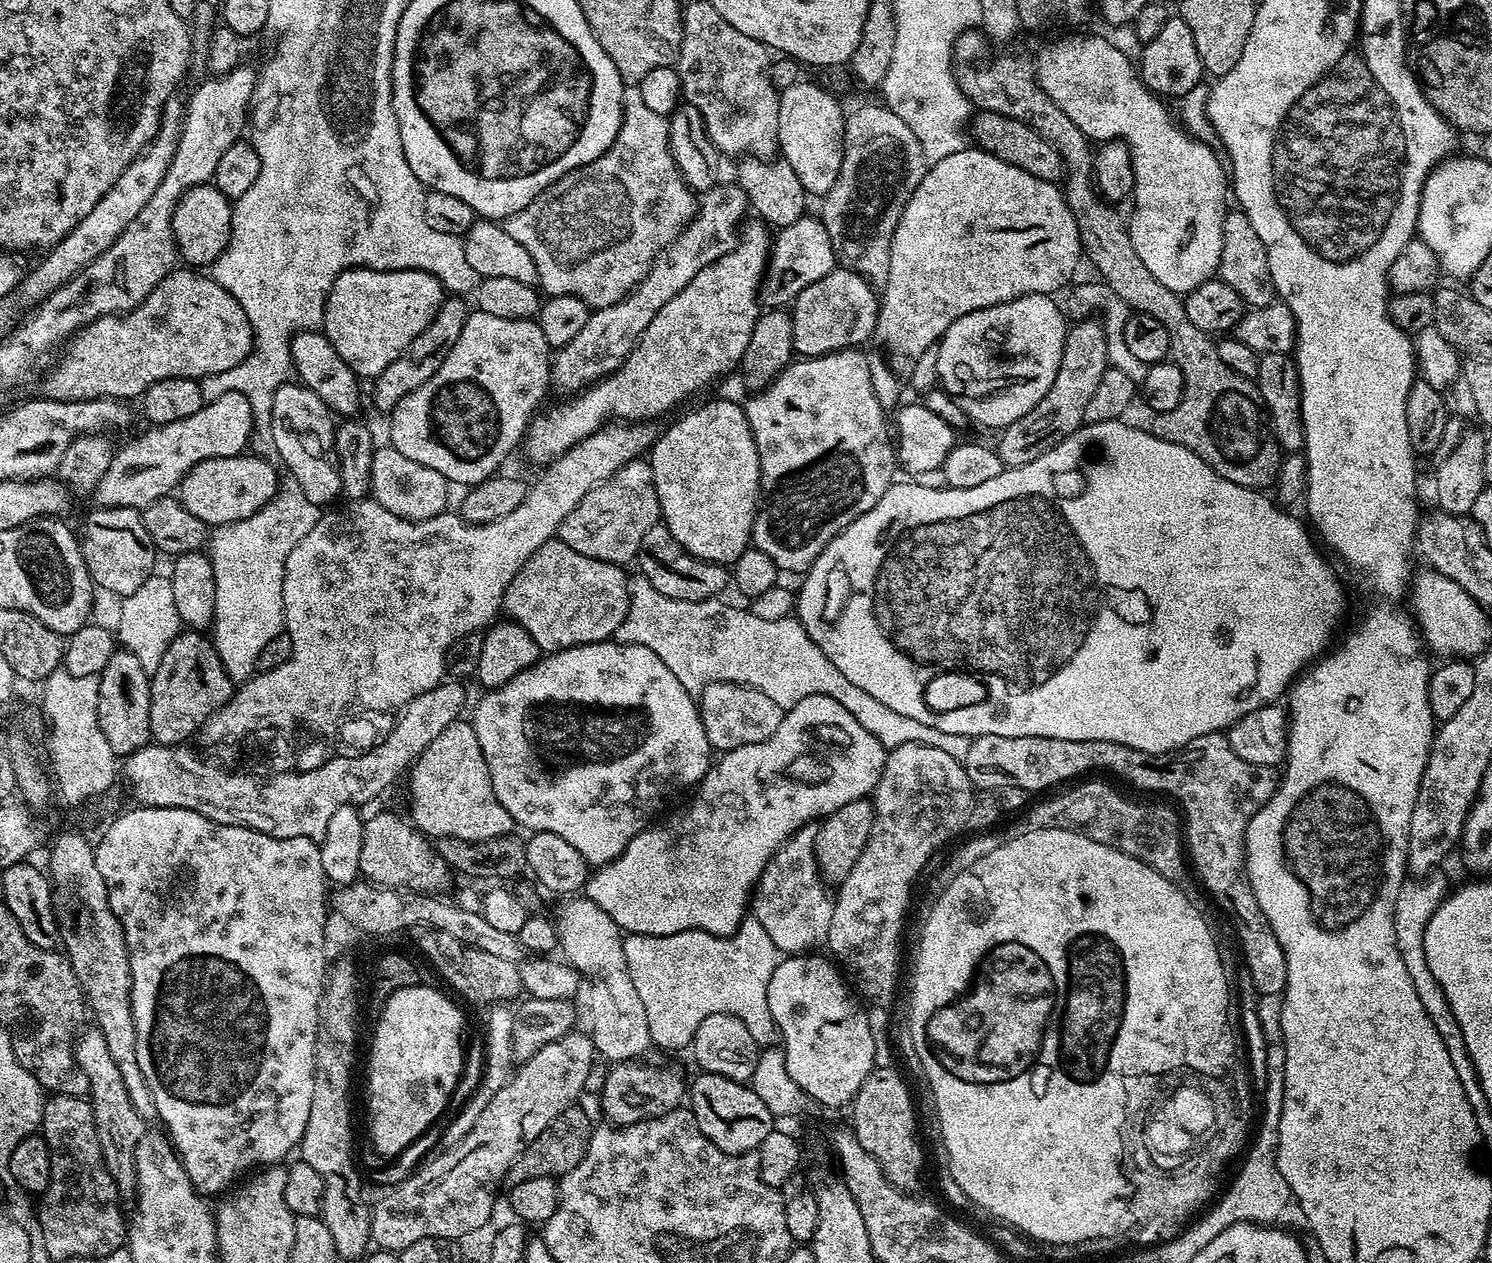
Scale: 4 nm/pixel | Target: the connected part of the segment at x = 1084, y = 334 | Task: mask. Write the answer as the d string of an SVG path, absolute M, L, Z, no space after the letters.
M1096 318L1075 321L1068 329L1067 338L1064 339L1062 362L1058 366L1058 374L1054 374L1054 382L1051 384L1050 390L1046 390L1046 398L1042 398L1042 402L1038 402L1038 406L1034 406L1034 410L1030 410L1030 414L1022 414L1022 418L1018 418L1018 422L1014 422L1009 428L1003 429L999 433L1000 441L995 442L994 449L1000 456L1002 464L1010 468L1026 466L1026 462L1034 462L1034 458L1042 458L1042 454L1046 454L1046 450L1058 446L1058 442L1070 438L1070 434L1074 434L1081 428L1090 397L1094 395L1098 381L1102 379L1102 374L1109 366L1106 338L1101 321Z

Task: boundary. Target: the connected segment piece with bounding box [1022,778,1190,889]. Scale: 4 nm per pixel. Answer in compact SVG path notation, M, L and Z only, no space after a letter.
M1088 778L1083 782L1073 783L1061 791L1065 791L1061 796L1040 800L1036 805L1033 803L1023 813L1023 831L1053 828L1082 834L1094 842L1102 842L1102 846L1110 846L1122 854L1130 854L1138 858L1138 862L1146 862L1146 866L1158 870L1158 874L1162 874L1162 878L1166 878L1171 884L1187 889L1190 868L1186 863L1186 844L1182 839L1182 824L1177 813L1172 813L1160 804L1139 804L1136 800L1127 800L1118 789L1111 788L1100 780L1103 779Z

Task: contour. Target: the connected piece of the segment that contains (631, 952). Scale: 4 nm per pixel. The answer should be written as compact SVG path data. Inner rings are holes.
M745 918L738 926L738 930L733 936L715 936L709 932L679 932L678 934L670 934L669 936L634 936L631 934L623 937L626 966L629 967L630 982L634 982L634 990L638 990L638 998L642 998L642 1006L646 1006L646 1022L650 1026L650 1034L652 1035L653 1045L660 1048L684 1048L687 1049L691 1045L694 1034L698 1030L698 1026L702 1026L702 1021L710 1018L710 1014L730 1014L734 1018L738 1018L750 1030L750 1034L754 1034L754 1042L761 1046L777 1043L778 1029L772 1021L770 1014L770 1002L768 1001L768 987L770 986L770 978L774 974L774 970L782 959L782 953L778 950L778 946L774 946L774 942L770 942L770 934L766 934L766 930L762 930L762 922L758 922L754 918Z

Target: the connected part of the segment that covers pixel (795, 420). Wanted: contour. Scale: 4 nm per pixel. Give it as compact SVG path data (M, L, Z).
M842 348L838 352L827 352L824 356L810 356L793 359L788 367L784 368L772 379L767 388L759 389L749 404L743 405L746 418L750 422L750 430L754 434L754 442L758 446L760 459L760 502L756 509L756 521L752 527L752 544L762 550L762 554L770 554L777 569L781 573L797 572L803 574L810 565L822 554L822 550L831 542L843 528L848 528L850 522L857 520L866 510L873 508L886 494L886 490L894 482L892 476L898 472L898 461L893 437L890 435L890 424L884 421L886 409L880 405L874 394L874 382L870 382L870 366L868 356L856 348Z

